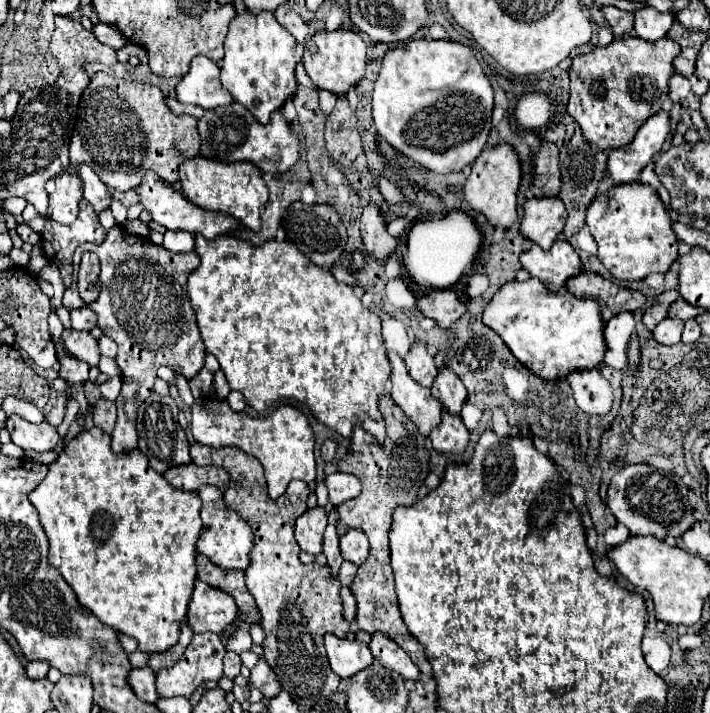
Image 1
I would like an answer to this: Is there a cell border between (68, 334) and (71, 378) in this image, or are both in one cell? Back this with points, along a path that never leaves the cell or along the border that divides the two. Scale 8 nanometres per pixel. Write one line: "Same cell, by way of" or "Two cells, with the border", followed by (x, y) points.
Two cells, with the border (63, 343), (70, 354), (83, 360), (91, 367)

